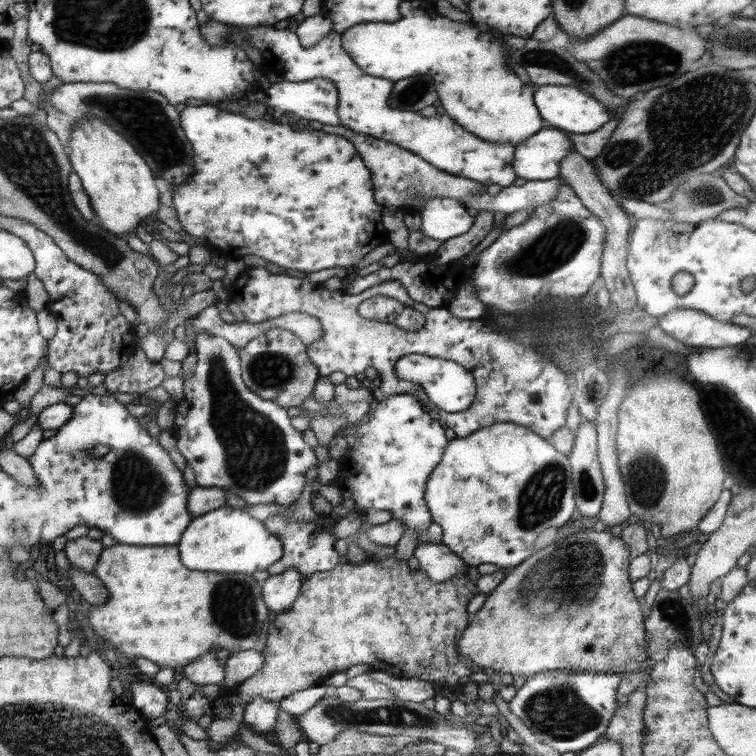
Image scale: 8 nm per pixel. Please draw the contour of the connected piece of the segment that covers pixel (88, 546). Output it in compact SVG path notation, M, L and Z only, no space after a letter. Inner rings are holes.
M88 536L68 541L63 549L64 554L71 562L71 566L79 568L89 574L95 574L102 553L102 544Z

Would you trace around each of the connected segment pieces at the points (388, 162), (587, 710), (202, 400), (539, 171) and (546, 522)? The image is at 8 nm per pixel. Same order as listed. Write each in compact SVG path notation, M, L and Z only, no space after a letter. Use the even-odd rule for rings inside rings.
M324 124L321 132L342 136L358 149L359 154L363 157L363 160L371 171L375 187L375 200L383 207L395 206L404 210L409 196L415 196L415 194L426 197L436 196L437 199L444 202L465 202L465 200L469 200L469 196L475 196L479 192L484 192L487 187L468 177L454 176L441 171L432 163L425 161L423 157L419 157L416 153L400 145L378 140L372 136L360 135L341 125L328 126Z
M548 670L527 678L509 701L509 707L512 714L518 716L540 742L548 744L560 755L579 753L582 748L597 742L614 718L619 682L623 676L619 672L614 674L595 670Z
M200 331L196 335L196 352L198 357L197 367L194 368L192 376L184 379L184 399L180 404L176 404L176 419L172 427L172 433L176 438L176 446L180 451L180 454L186 459L187 465L192 468L196 475L196 483L199 487L217 487L225 491L239 496L248 505L258 504L270 504L275 502L276 505L281 507L290 507L294 505L300 498L304 486L306 486L306 472L314 466L314 462L317 462L316 456L314 456L314 450L302 440L302 434L299 429L296 429L291 423L291 417L287 413L287 408L284 405L276 404L276 401L266 400L261 397L259 393L256 393L252 388L248 388L248 384L242 377L242 360L239 355L239 349L227 341L224 337L207 333L206 331Z
M544 127L535 136L520 143L513 155L513 170L520 178L528 181L550 180L560 174L561 162L571 152L575 151L572 140L564 134L565 131L554 127Z
M500 422L466 438L452 439L427 482L427 506L431 510L433 522L442 527L441 543L468 566L496 564L500 569L508 570L524 563L534 554L534 540L539 539L540 532L552 526L562 527L576 510L578 500L574 500L573 468L570 468L570 463L547 438L541 437L539 433L534 434L532 429L524 425Z

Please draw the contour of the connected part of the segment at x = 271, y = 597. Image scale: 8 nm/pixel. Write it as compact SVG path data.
M289 568L278 575L270 575L264 582L264 600L272 612L280 615L288 611L299 597L305 577L297 568Z

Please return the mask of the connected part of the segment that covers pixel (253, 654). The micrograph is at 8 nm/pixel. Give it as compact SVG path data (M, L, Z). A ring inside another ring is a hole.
M257 649L232 652L225 664L224 687L238 687L265 665L264 655Z

